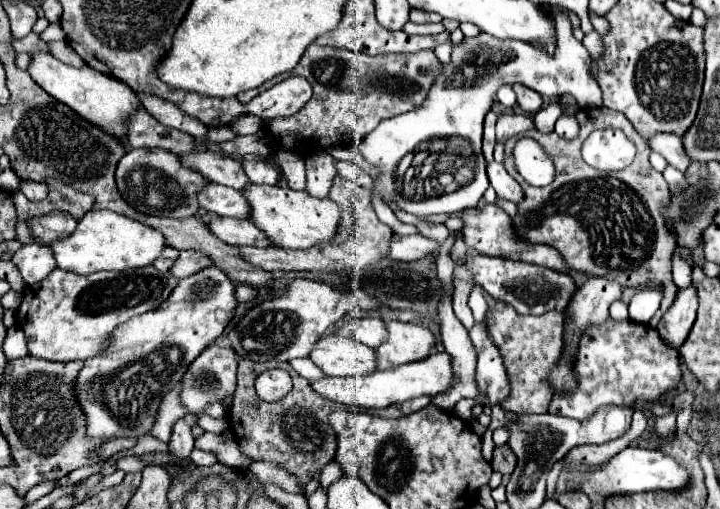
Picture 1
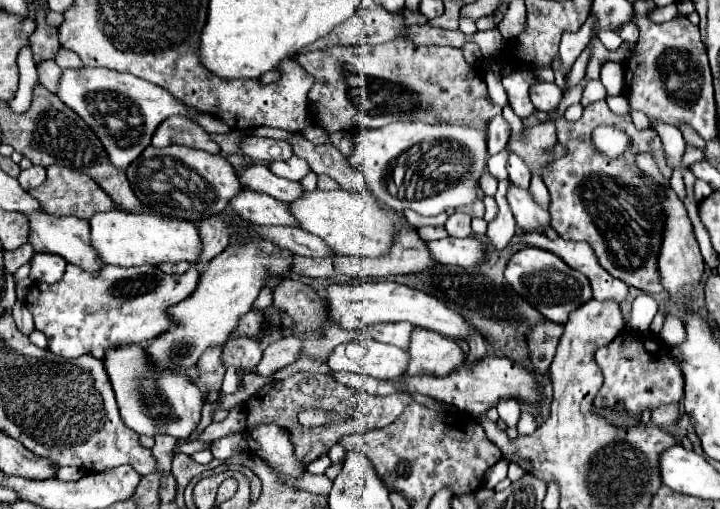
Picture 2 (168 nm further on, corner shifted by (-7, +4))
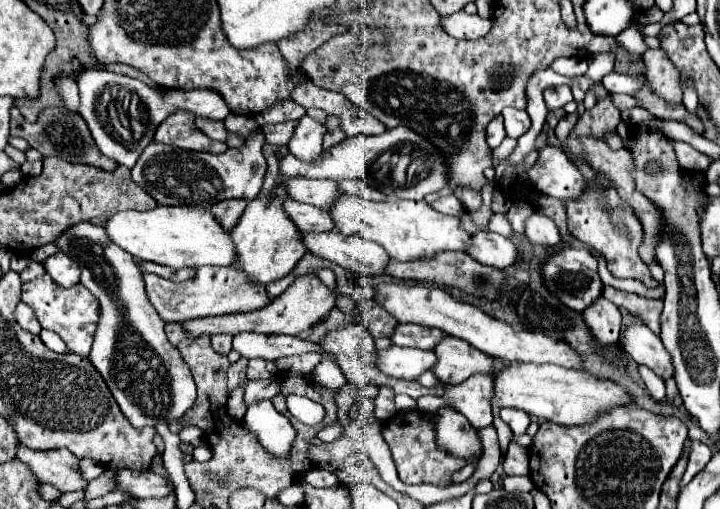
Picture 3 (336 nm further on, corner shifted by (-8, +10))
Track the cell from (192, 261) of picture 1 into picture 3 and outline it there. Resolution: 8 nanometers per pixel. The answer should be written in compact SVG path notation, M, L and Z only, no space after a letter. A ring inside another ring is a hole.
M222 200L220 204L212 206L212 214L218 220L218 224L226 232L230 232L236 226L236 222L238 222L240 214L244 212L246 204L248 204L248 200Z

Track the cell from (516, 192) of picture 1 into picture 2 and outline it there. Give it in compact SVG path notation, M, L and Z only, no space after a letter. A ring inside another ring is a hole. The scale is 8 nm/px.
M511 184L509 204L511 204L513 216L521 232L541 232L543 234L543 230L549 226L549 212L539 208L533 202L529 190L521 190L519 186Z

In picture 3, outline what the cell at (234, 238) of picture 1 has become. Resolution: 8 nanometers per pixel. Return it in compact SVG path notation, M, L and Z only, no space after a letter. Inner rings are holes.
M336 230L306 232L302 234L302 242L310 254L364 276L382 274L384 264L388 264L388 254L384 254L384 248L360 236L344 236Z

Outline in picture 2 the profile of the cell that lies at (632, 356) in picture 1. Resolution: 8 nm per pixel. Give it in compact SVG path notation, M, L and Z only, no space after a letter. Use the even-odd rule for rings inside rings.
M621 334L609 346L603 346L595 352L595 360L603 370L605 382L595 398L595 408L615 406L617 402L625 404L625 410L631 414L641 414L647 408L657 408L661 404L679 402L683 396L683 374L679 364L671 356L671 350L657 346L651 340L637 340L631 334Z

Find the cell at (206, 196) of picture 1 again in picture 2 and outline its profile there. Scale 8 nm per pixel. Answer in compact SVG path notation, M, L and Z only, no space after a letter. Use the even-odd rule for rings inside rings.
M243 190L231 202L231 210L247 222L263 226L299 226L289 206L271 198L269 194Z

